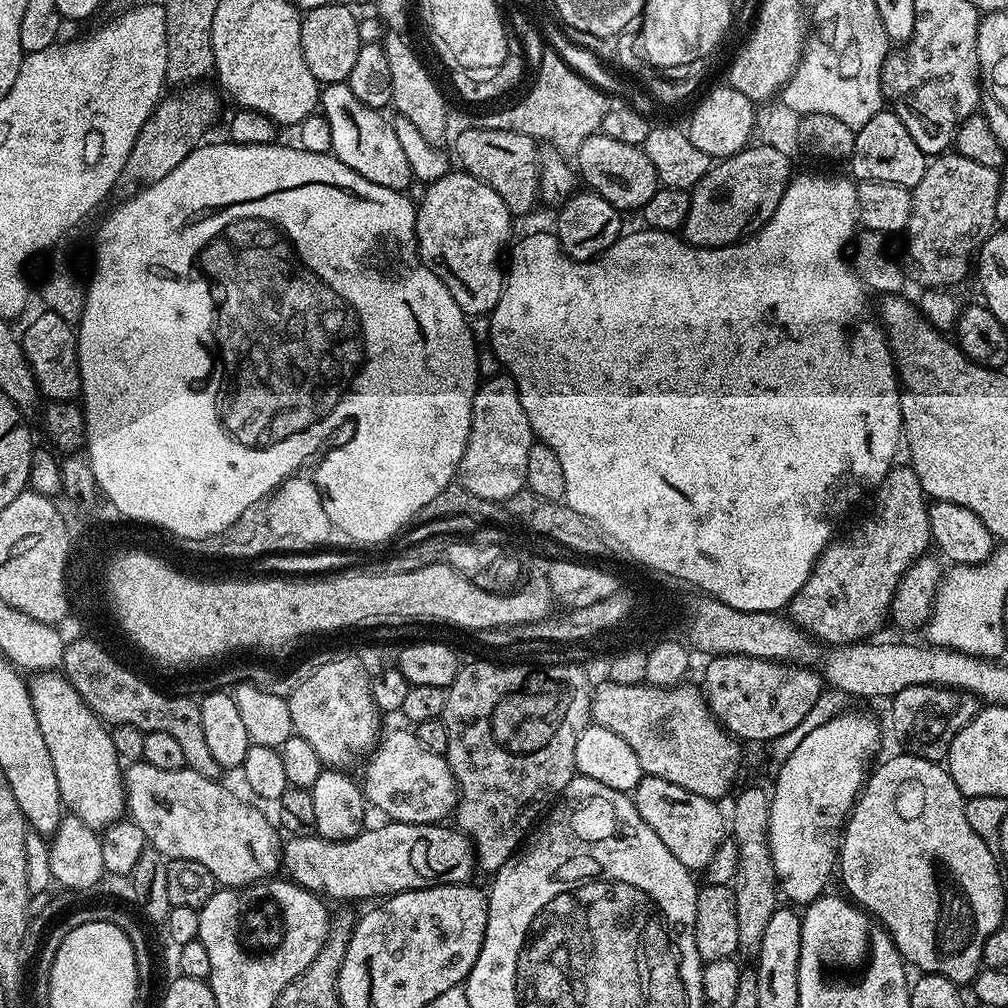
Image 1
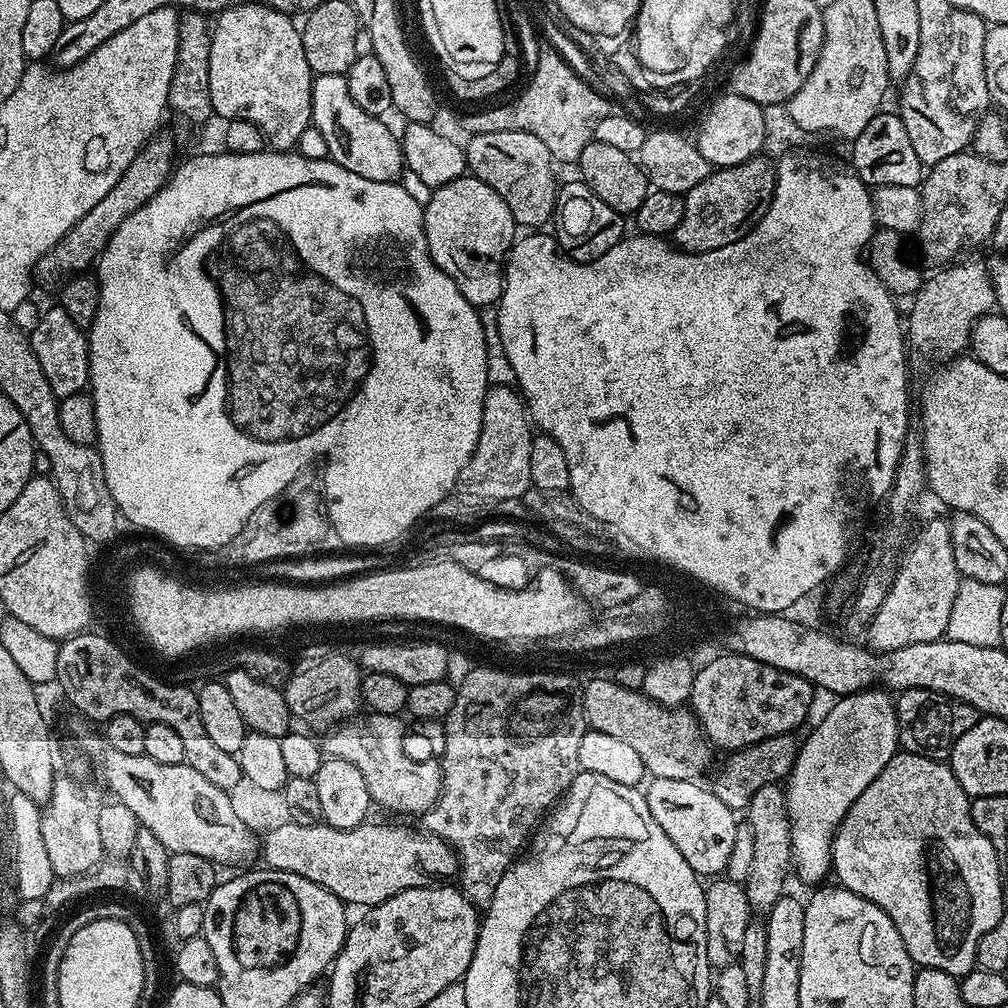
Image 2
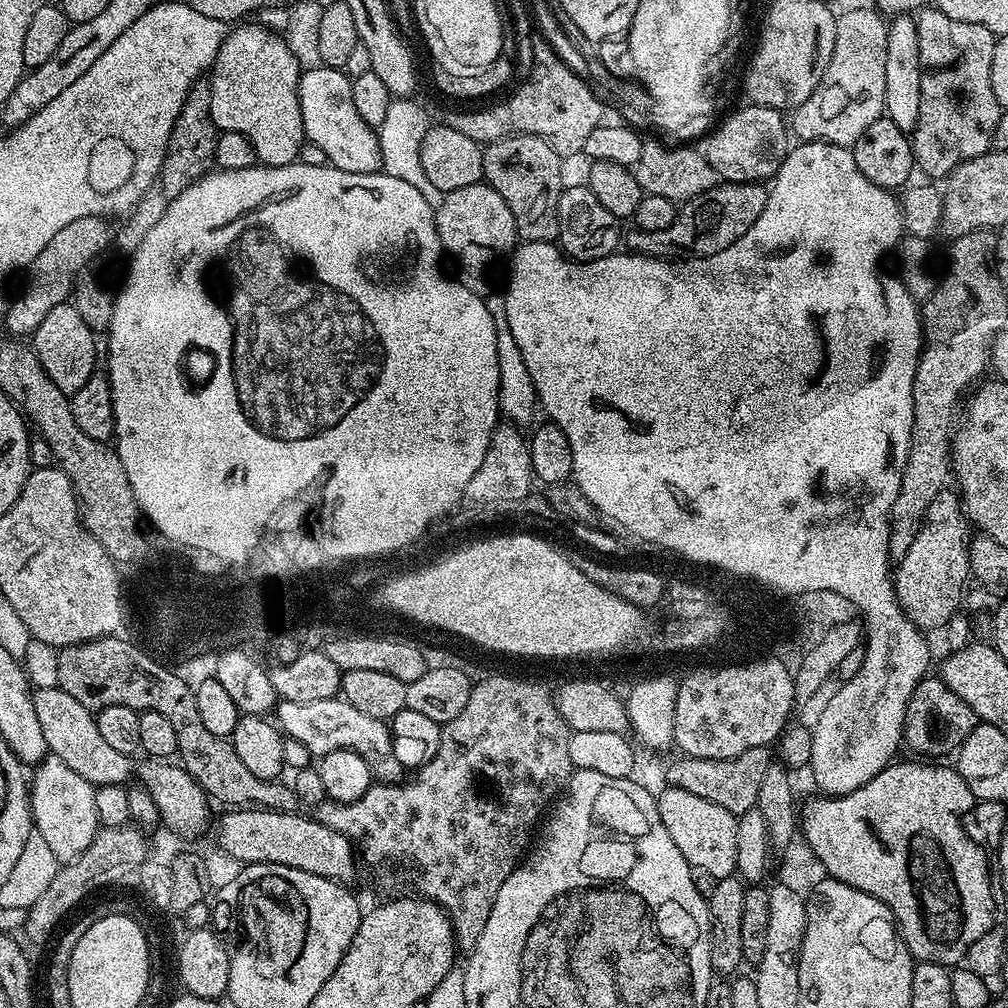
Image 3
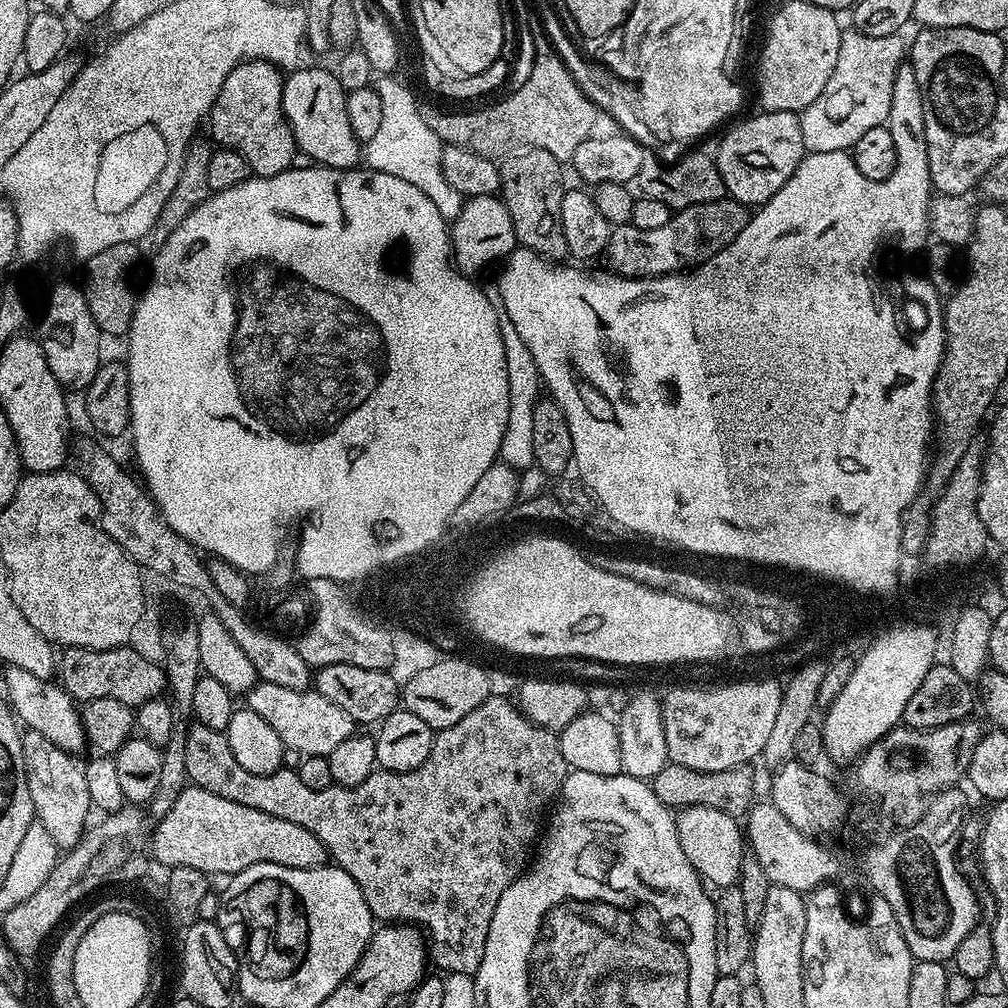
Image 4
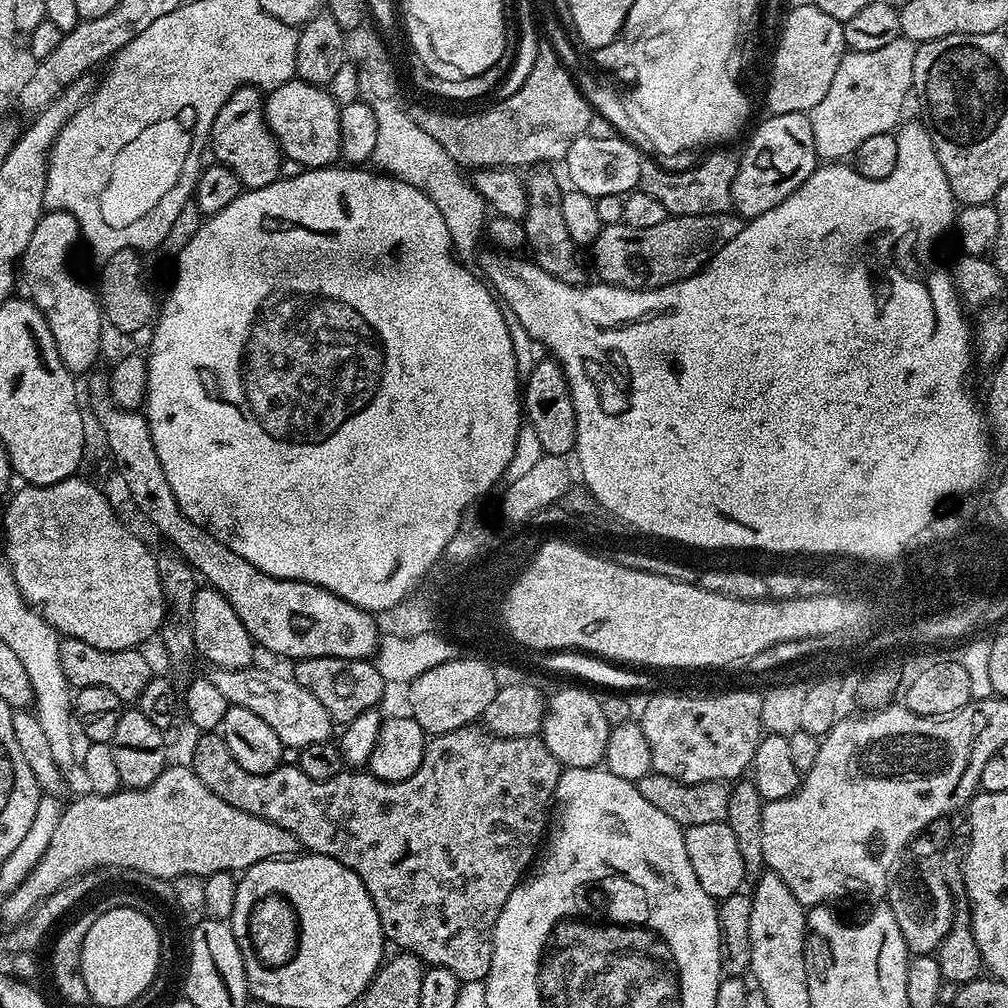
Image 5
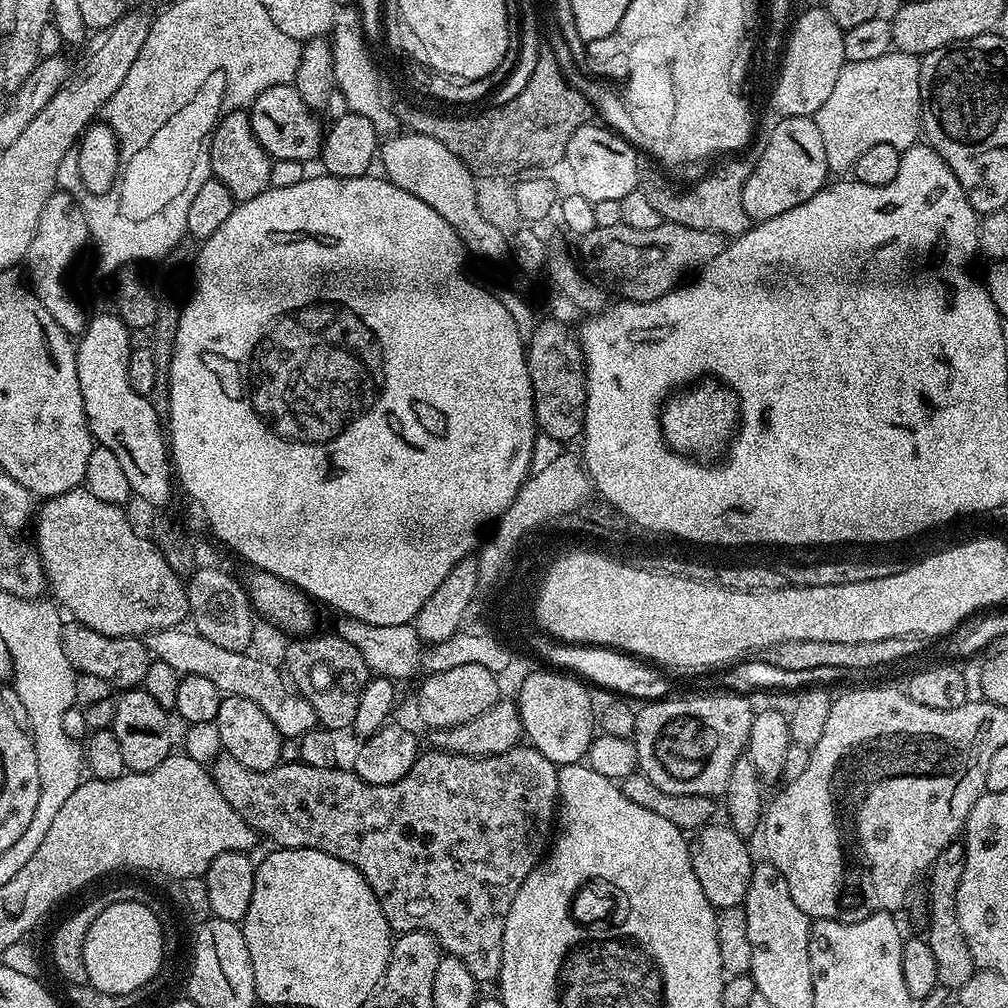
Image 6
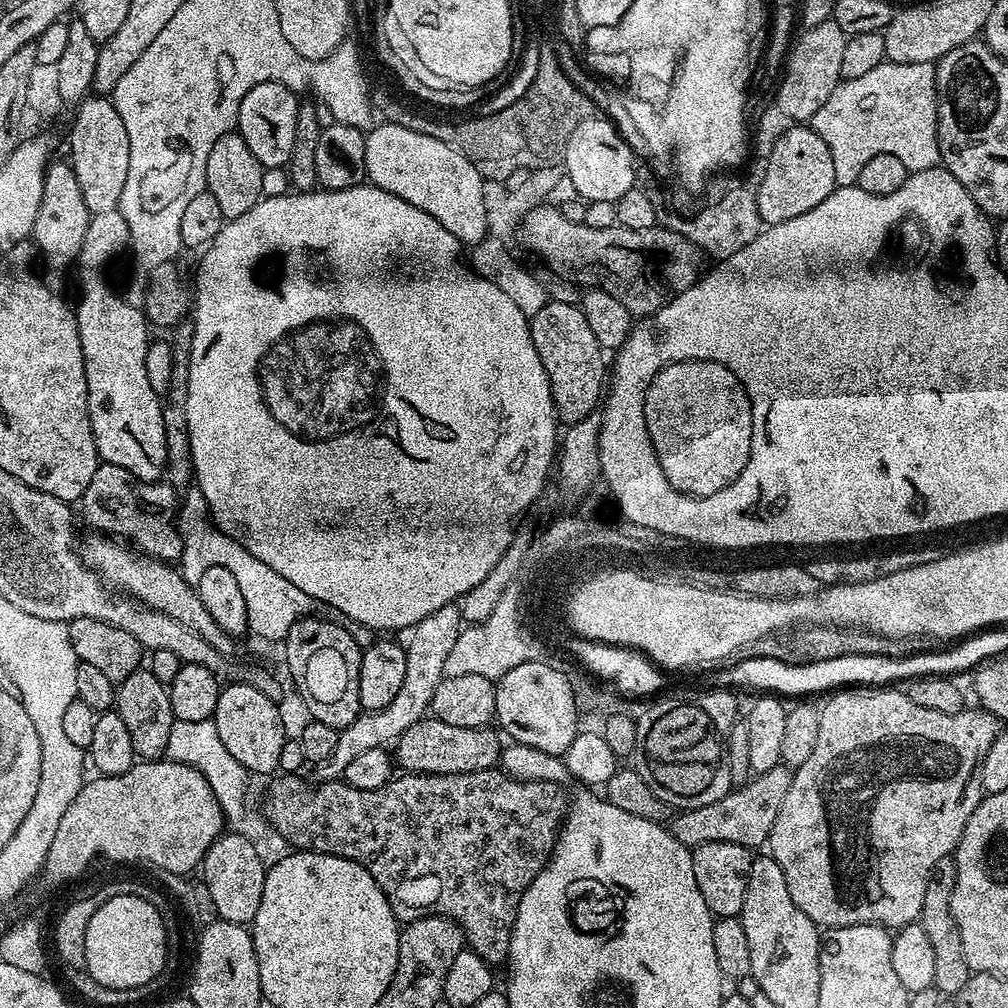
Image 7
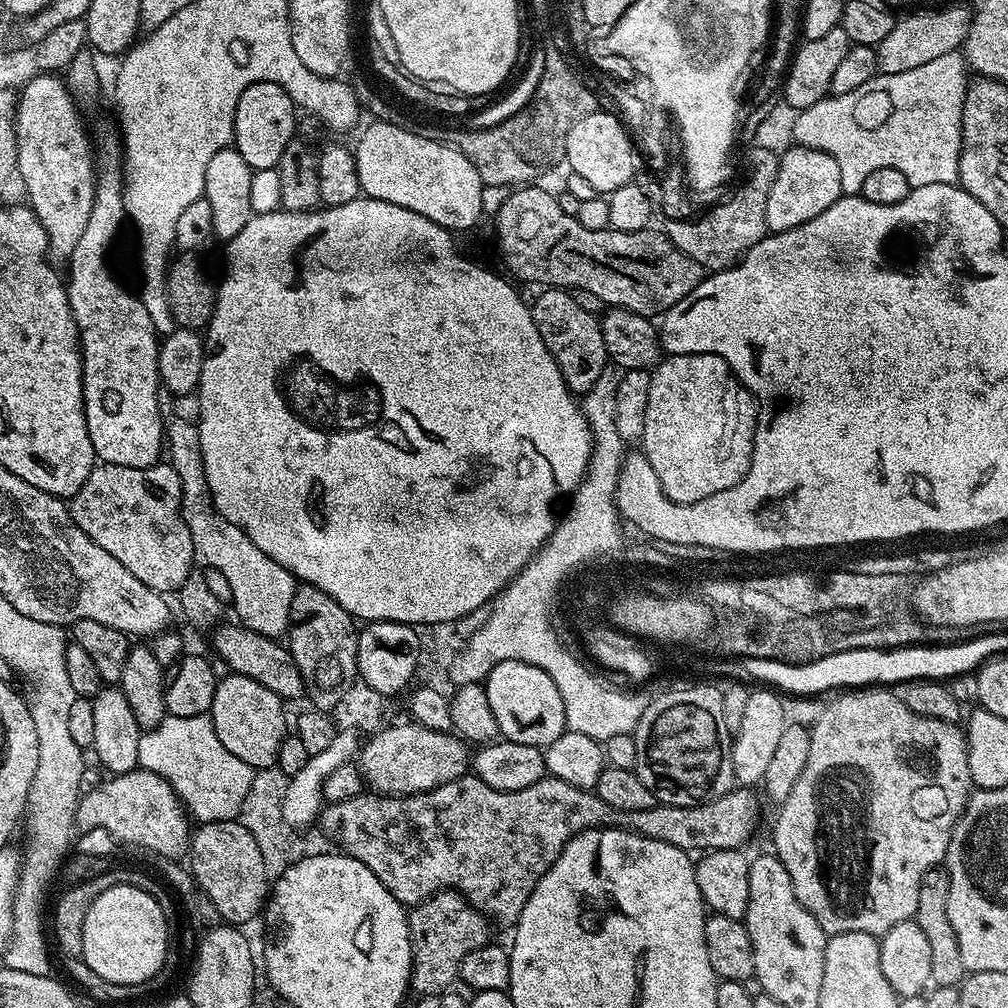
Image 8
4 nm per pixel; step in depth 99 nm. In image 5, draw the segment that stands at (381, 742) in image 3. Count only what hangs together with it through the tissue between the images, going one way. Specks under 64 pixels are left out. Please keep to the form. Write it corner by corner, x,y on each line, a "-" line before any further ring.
213,667
210,678
216,689
226,698
229,706
242,706
242,710
250,710
262,718
278,734
280,743
286,748
305,748
314,742
326,742
332,740
332,728
334,721
331,714
298,682
293,680
291,675
279,676
268,668
243,668
242,670
226,670
225,668

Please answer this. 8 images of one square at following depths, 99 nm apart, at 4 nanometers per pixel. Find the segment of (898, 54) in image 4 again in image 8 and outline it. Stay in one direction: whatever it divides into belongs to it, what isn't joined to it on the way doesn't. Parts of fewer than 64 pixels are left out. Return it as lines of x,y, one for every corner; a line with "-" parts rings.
960,50
942,54
942,58
926,62
926,66
902,70
902,74
880,72
850,94
829,94
814,102
814,106
799,109
794,121
793,138
799,147
822,150
830,154
834,162
838,162
842,193
845,196
860,195
862,182
866,182
866,177
872,171
882,170
882,166
890,166
890,170
899,170
906,174
906,182
910,182
913,188
954,184
960,178
962,106
969,83
964,53

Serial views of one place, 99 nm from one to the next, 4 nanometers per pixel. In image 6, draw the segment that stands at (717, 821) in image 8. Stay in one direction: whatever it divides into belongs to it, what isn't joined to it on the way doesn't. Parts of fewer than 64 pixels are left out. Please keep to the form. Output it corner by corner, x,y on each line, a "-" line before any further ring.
517,746
500,756
463,756
453,752
441,752
439,750
421,751
420,757
414,762
410,774
390,786
374,786
370,782
362,782
355,772
347,767
315,768
302,763
282,764
275,768
259,772
242,766
234,757
221,754
212,761
210,771
214,786
234,806
234,810
249,826
255,828
261,837
269,836
273,845
282,848
309,848
330,854
350,866
354,866
366,878
370,890
378,898
382,906
382,914
386,914
386,922
393,933
401,932
429,932
435,936
441,949
449,956
462,958
470,974
481,984
499,981
502,970
502,934
506,930
506,914
510,914
510,902
514,902
514,894
522,886
522,882
535,870
546,852
546,845
554,832
554,817
558,812
558,784
560,778
557,765
550,762
536,748
531,746

